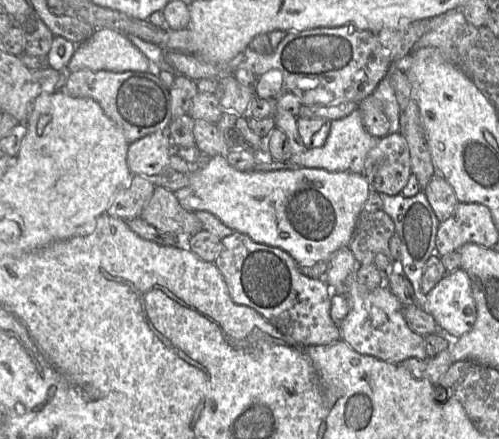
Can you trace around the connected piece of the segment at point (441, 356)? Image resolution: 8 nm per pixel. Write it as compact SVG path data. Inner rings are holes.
M446 349L432 358L418 359L408 358L400 362L400 365L413 377L425 379L436 385L452 364L450 352Z

